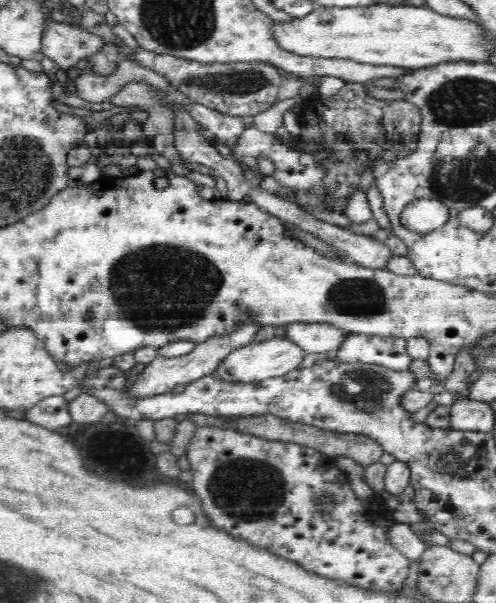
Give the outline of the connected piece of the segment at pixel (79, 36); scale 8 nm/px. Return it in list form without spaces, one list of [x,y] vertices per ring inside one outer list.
[[[54,18],[52,28],[42,41],[42,50],[63,70],[71,70],[79,62],[90,61],[90,58],[97,56],[106,44],[99,34]]]

